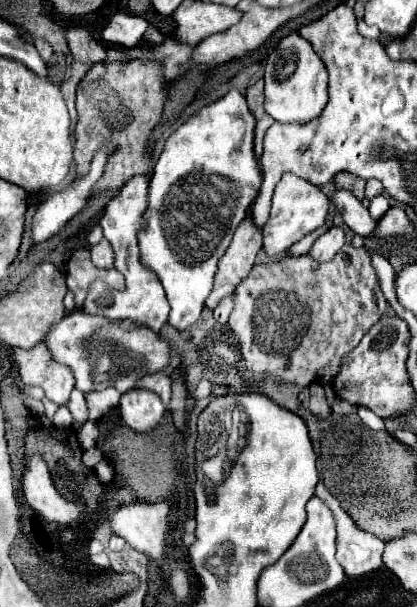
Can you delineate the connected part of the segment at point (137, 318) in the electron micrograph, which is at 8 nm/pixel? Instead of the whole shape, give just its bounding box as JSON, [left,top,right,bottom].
[83,174,169,332]

